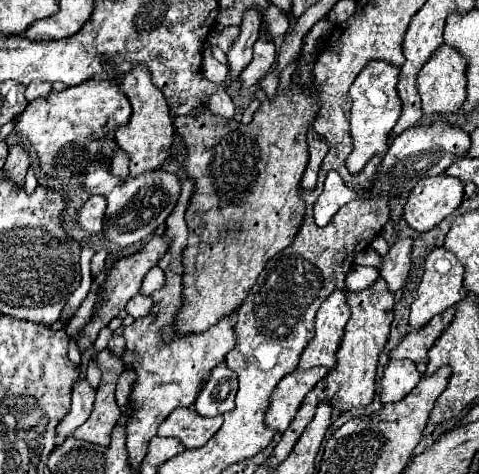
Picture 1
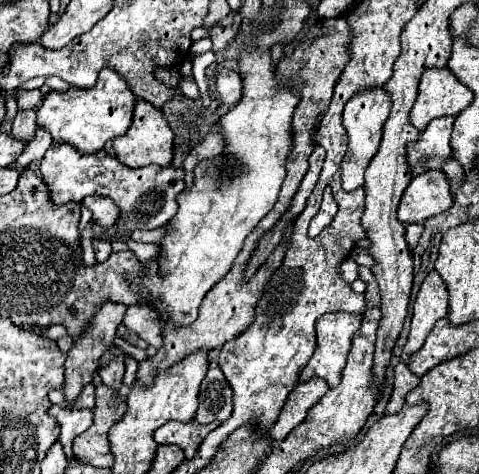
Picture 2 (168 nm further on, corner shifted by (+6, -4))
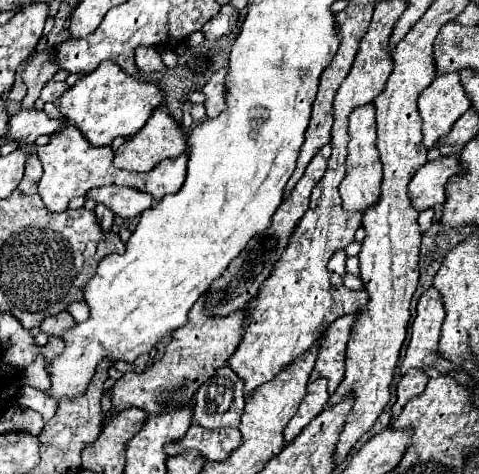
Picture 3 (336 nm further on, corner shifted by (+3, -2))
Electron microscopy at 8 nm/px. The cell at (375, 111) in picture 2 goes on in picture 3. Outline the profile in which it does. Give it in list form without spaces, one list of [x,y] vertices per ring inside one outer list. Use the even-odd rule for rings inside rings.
[[[364,105],[356,107],[350,113],[350,143],[348,143],[348,161],[346,161],[346,177],[340,183],[340,197],[342,205],[348,211],[364,211],[366,207],[374,205],[380,197],[380,183],[382,183],[382,163],[380,153],[376,149],[376,107]]]

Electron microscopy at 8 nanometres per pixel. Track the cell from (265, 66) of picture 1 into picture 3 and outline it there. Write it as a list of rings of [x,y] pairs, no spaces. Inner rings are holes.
[[[228,67],[216,71],[210,77],[210,81],[202,87],[202,93],[206,95],[204,107],[206,107],[206,115],[208,117],[216,117],[224,109],[224,105],[226,105],[226,97],[224,97],[224,89],[228,89],[226,73],[228,73]]]

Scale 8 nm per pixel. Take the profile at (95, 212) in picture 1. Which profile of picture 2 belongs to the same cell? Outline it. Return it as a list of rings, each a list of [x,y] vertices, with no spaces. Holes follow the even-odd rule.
[[[89,195],[83,199],[83,205],[87,205],[93,211],[93,219],[101,227],[113,227],[117,221],[119,207],[113,199],[103,197],[103,195]]]

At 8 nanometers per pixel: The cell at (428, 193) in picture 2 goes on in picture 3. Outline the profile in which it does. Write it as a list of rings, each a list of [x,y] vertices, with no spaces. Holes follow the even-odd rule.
[[[438,157],[420,167],[408,185],[408,197],[414,209],[424,211],[436,203],[444,203],[446,201],[444,185],[456,171],[458,159],[454,157]]]

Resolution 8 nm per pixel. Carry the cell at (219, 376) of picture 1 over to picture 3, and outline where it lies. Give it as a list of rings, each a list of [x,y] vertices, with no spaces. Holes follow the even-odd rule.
[[[230,367],[216,371],[196,391],[194,423],[206,429],[238,427],[244,411],[242,381]]]

